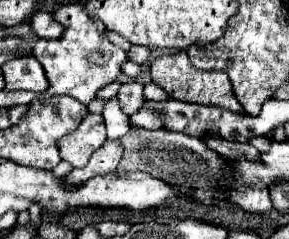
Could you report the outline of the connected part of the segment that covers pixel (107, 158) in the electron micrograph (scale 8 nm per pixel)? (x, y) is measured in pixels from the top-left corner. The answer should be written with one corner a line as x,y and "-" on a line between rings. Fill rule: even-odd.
106,140
102,148
98,148
90,162
84,166
84,168
76,168
72,170
66,178
70,180
70,184
82,184
82,180
90,180
94,176
100,176
100,174
110,174
116,170
120,158
122,158
122,142
120,140

